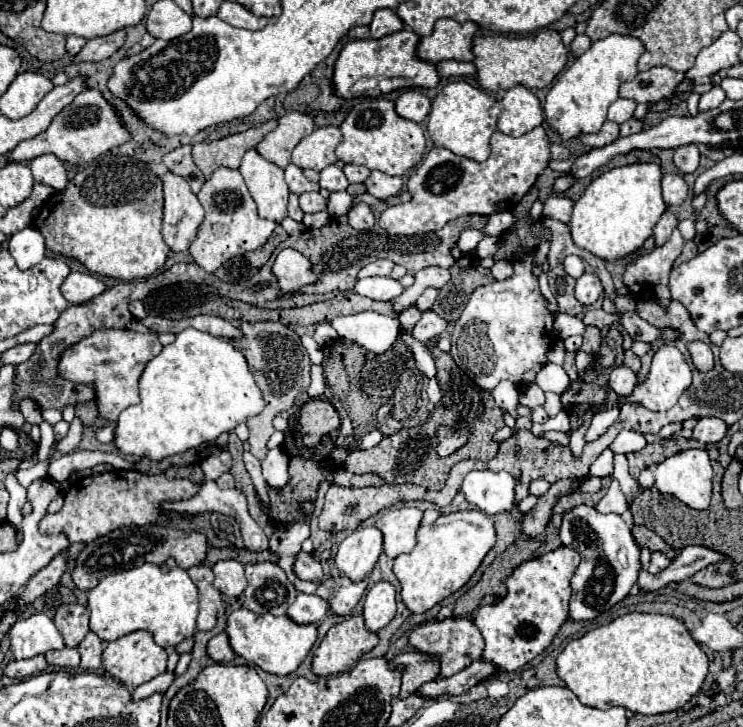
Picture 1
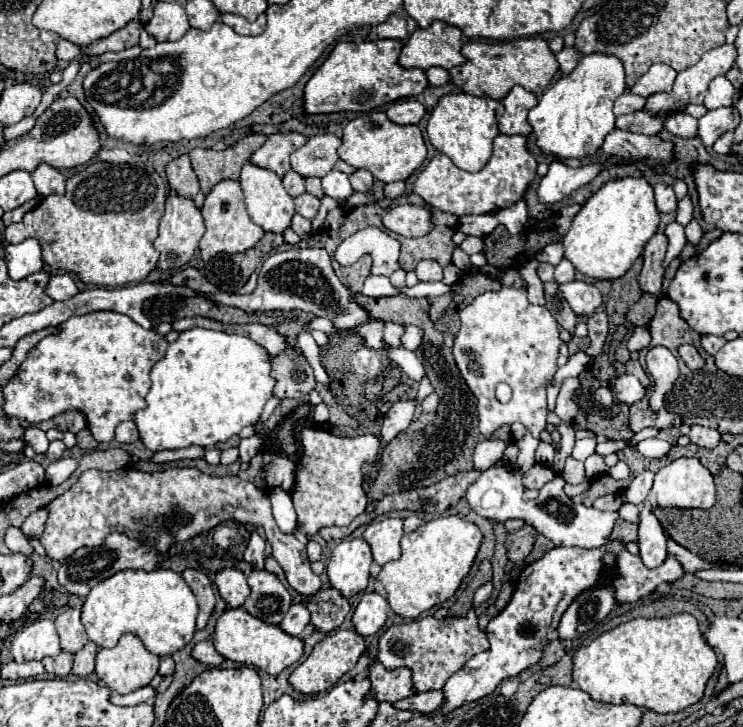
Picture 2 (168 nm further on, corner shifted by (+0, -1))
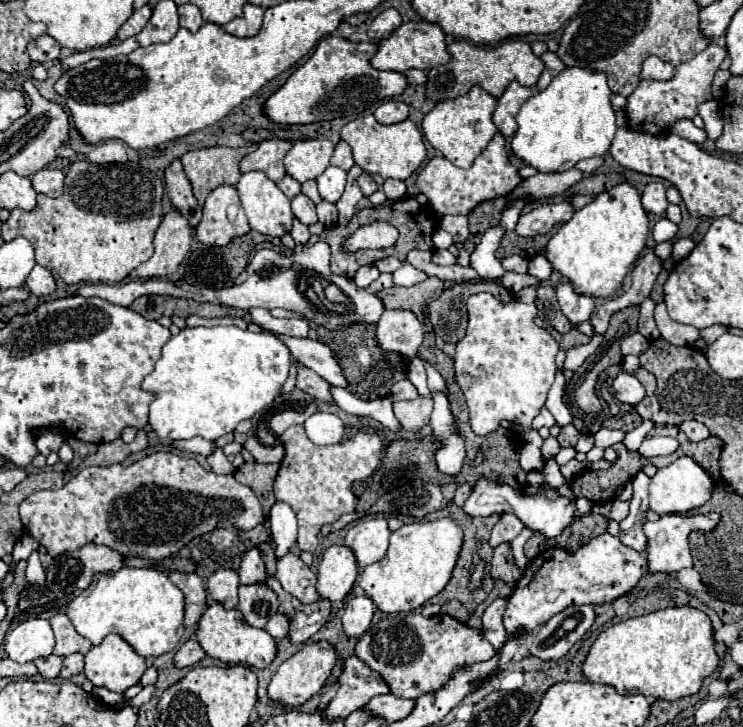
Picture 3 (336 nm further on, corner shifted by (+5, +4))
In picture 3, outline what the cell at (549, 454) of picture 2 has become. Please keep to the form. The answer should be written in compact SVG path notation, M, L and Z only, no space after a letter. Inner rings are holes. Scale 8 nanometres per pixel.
M477 293L467 299L467 311L469 311L469 325L465 337L457 343L455 353L455 377L457 383L467 399L469 405L469 417L471 427L477 435L489 435L499 427L499 421L515 421L523 425L525 433L523 437L523 449L521 449L521 467L525 471L543 471L543 459L541 459L541 445L543 439L537 431L531 431L531 421L539 415L541 407L545 405L547 391L555 379L555 355L559 351L557 341L545 331L535 325L537 307L533 303L521 303L521 301L509 301L501 303L491 293Z

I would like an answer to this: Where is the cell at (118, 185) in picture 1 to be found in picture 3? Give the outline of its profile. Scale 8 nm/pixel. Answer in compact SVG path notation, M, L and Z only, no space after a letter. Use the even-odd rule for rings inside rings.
M77 161L65 175L65 193L59 199L39 195L37 211L11 211L11 217L1 227L1 235L7 243L15 237L29 239L35 247L35 261L59 275L67 285L81 281L119 283L153 255L153 235L163 216L163 192L163 181L139 163L129 161L121 165L93 165L87 161Z

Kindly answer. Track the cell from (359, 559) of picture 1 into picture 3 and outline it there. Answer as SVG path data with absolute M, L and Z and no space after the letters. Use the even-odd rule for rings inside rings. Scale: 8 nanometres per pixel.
M343 545L329 547L317 569L317 593L321 599L329 599L331 603L343 601L343 597L351 591L357 579L357 563L355 555L347 551Z

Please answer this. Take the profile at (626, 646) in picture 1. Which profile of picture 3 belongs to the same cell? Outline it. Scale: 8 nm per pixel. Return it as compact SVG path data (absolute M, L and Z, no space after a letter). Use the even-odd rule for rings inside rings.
M669 607L611 625L589 649L583 675L591 683L615 687L621 695L641 693L655 699L695 695L703 677L719 665L711 619L695 607Z

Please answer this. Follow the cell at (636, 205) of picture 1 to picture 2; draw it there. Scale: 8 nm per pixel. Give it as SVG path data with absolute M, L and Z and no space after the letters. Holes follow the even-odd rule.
M644 176L610 180L594 192L574 216L570 230L562 240L564 256L578 272L584 272L590 278L620 278L642 254L646 242L656 234L658 224L660 212L654 202L654 188Z

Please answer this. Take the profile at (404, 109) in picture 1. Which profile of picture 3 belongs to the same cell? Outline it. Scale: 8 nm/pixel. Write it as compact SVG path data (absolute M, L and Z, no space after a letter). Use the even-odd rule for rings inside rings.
M385 101L377 107L377 111L373 113L375 119L381 125L393 125L393 123L401 123L407 119L409 115L409 105L401 103L401 101Z

